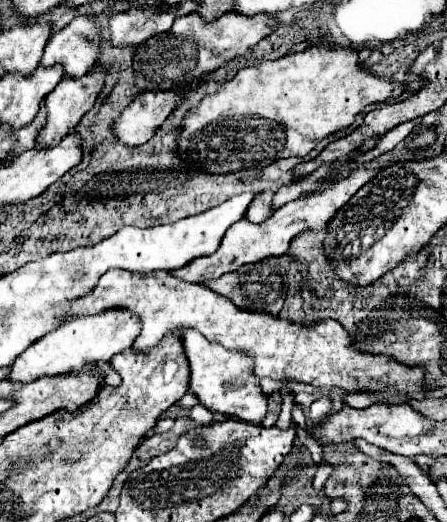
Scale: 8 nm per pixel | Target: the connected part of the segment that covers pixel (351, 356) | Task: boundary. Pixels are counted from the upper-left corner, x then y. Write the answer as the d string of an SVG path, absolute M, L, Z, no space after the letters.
M108 270L90 294L70 300L66 316L100 314L104 310L128 310L138 316L142 330L132 344L134 352L150 352L168 332L192 328L202 332L212 344L222 344L228 350L248 354L254 362L256 378L268 376L274 380L298 380L320 388L338 386L346 392L374 392L388 396L384 402L406 402L404 398L396 398L398 392L408 392L418 400L424 398L422 368L408 368L388 356L358 352L352 346L348 332L336 320L322 320L312 328L294 326L284 318L240 310L228 298L222 298L210 288L178 280L170 272L138 276L126 270Z

